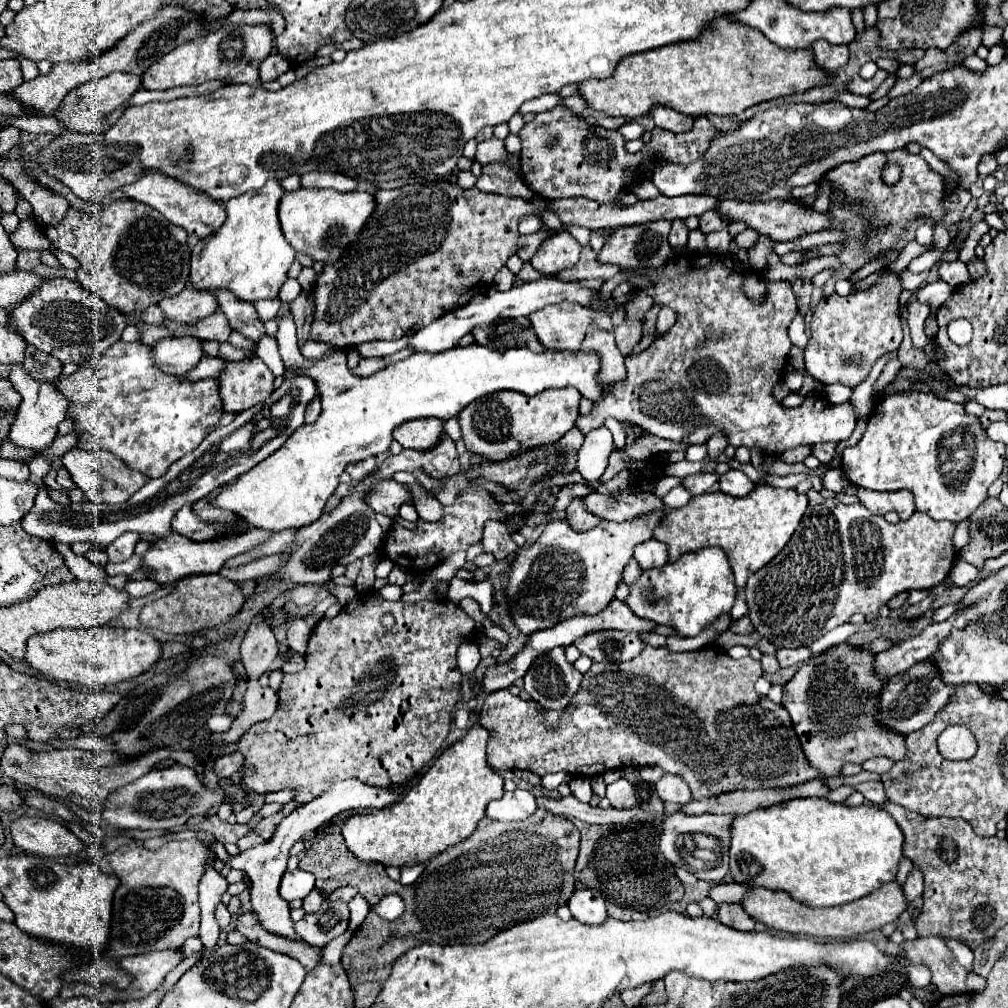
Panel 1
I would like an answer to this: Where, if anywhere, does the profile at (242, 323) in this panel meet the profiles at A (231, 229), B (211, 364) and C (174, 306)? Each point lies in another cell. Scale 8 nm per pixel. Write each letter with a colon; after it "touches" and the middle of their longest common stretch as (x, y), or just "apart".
A: touches (234, 294)
B: apart
C: touches (215, 299)

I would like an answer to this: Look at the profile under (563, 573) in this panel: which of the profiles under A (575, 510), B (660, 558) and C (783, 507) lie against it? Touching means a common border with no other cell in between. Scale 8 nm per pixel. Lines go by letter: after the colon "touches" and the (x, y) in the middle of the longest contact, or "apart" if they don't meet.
A: touches (580, 530)
B: touches (640, 543)
C: touches (658, 525)

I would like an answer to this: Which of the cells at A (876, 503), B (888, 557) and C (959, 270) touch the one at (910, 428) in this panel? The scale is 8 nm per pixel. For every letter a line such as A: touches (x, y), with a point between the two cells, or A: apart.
A: touches (892, 491)
B: touches (935, 519)
C: apart

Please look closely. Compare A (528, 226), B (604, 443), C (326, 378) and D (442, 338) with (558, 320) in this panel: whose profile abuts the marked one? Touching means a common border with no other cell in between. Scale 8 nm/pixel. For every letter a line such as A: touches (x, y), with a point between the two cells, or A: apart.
A: apart
B: apart
C: touches (562, 350)
D: touches (562, 301)

